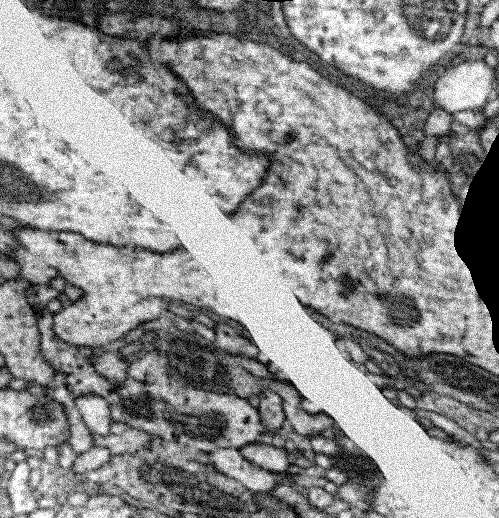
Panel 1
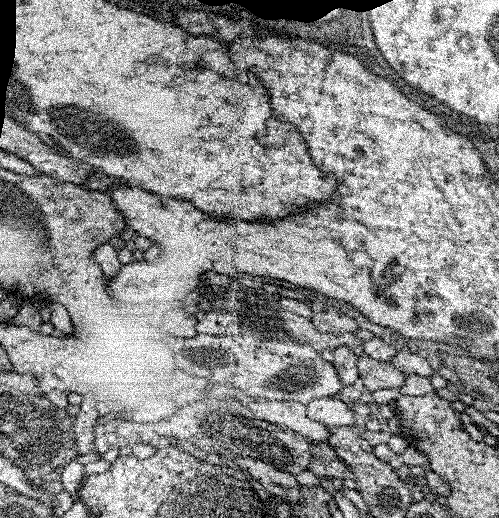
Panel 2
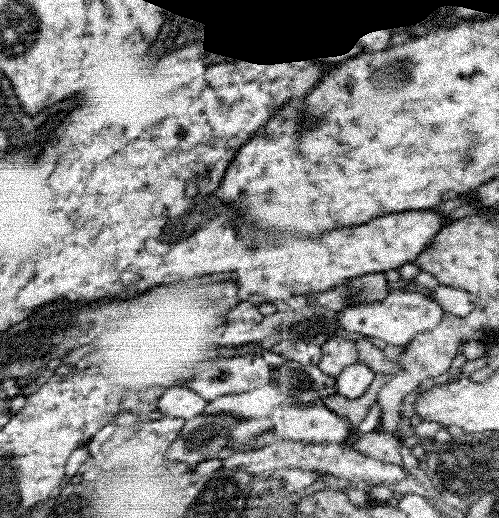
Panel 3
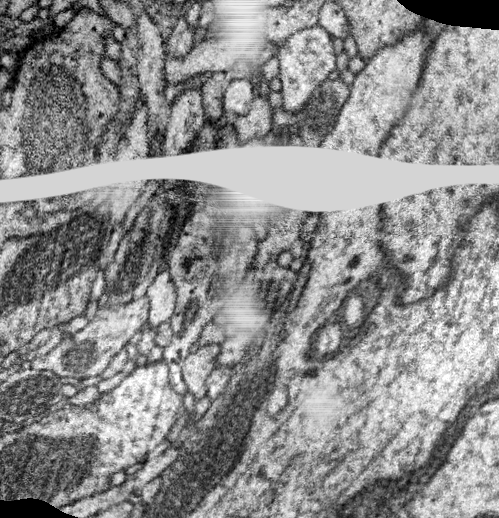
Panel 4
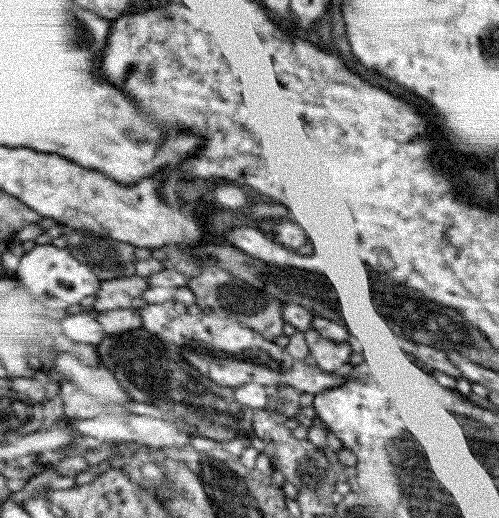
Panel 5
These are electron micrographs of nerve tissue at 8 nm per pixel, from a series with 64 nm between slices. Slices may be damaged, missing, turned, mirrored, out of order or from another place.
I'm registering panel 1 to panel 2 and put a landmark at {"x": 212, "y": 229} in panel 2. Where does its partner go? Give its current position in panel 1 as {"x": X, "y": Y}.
{"x": 106, "y": 255}

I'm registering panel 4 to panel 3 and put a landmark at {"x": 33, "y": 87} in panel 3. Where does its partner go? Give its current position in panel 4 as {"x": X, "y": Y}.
{"x": 443, "y": 505}

